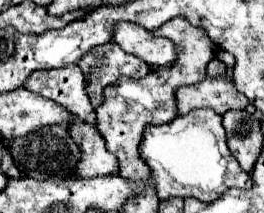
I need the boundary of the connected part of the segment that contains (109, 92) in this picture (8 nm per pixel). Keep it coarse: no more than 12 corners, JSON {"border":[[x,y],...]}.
{"border":[[174,18],[156,36],[178,46],[174,66],[104,88],[96,128],[140,180],[144,128],[178,116],[176,88],[206,78],[212,40]]}

